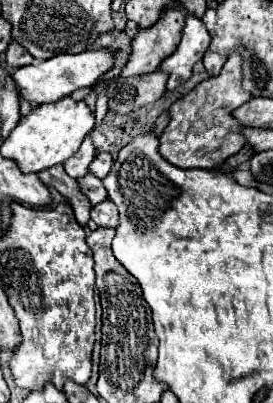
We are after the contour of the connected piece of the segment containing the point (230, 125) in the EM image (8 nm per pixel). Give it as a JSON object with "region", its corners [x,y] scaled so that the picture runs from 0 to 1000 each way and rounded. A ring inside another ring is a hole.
{"region":[[[842,134],[799,189],[733,203],[703,228],[623,263],[623,308],[593,328],[579,367],[593,392],[608,392],[623,407],[652,417],[791,422],[828,402],[835,387],[864,382],[901,357],[901,342],[879,333],[886,308],[872,308],[842,283],[842,273],[864,273],[923,243],[879,213],[879,154],[879,134]]]}

